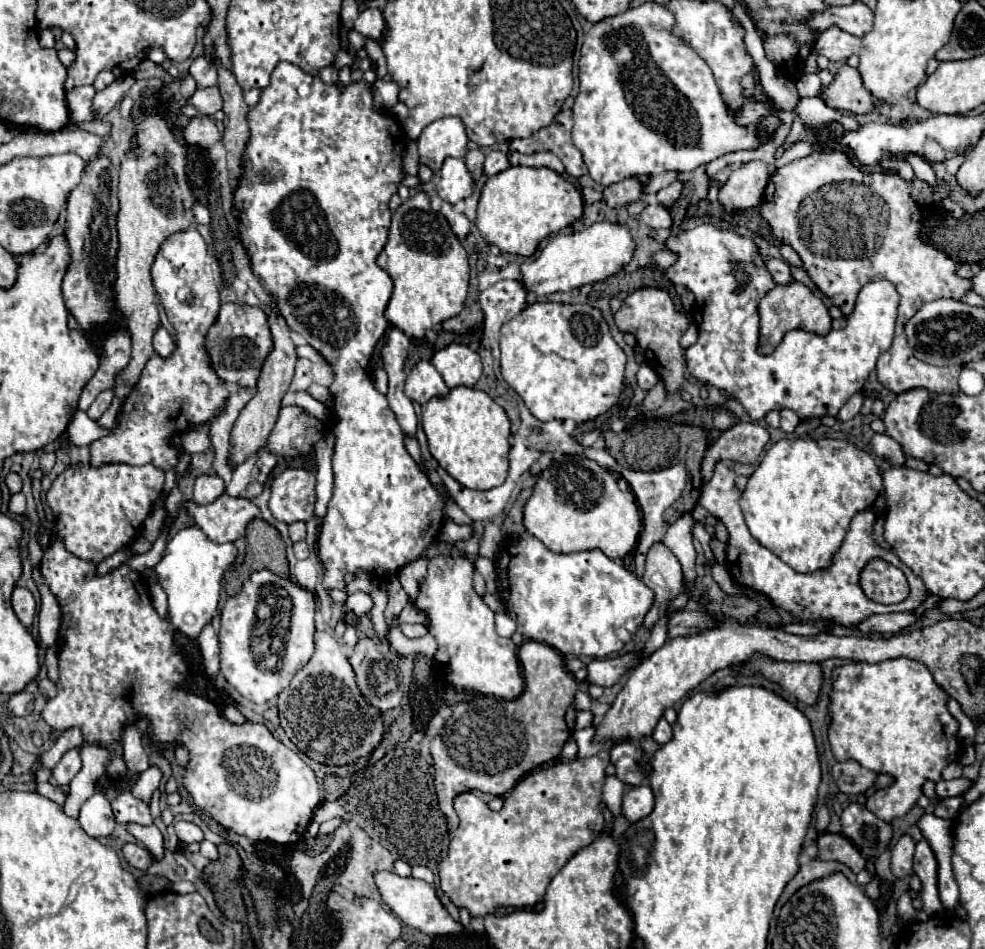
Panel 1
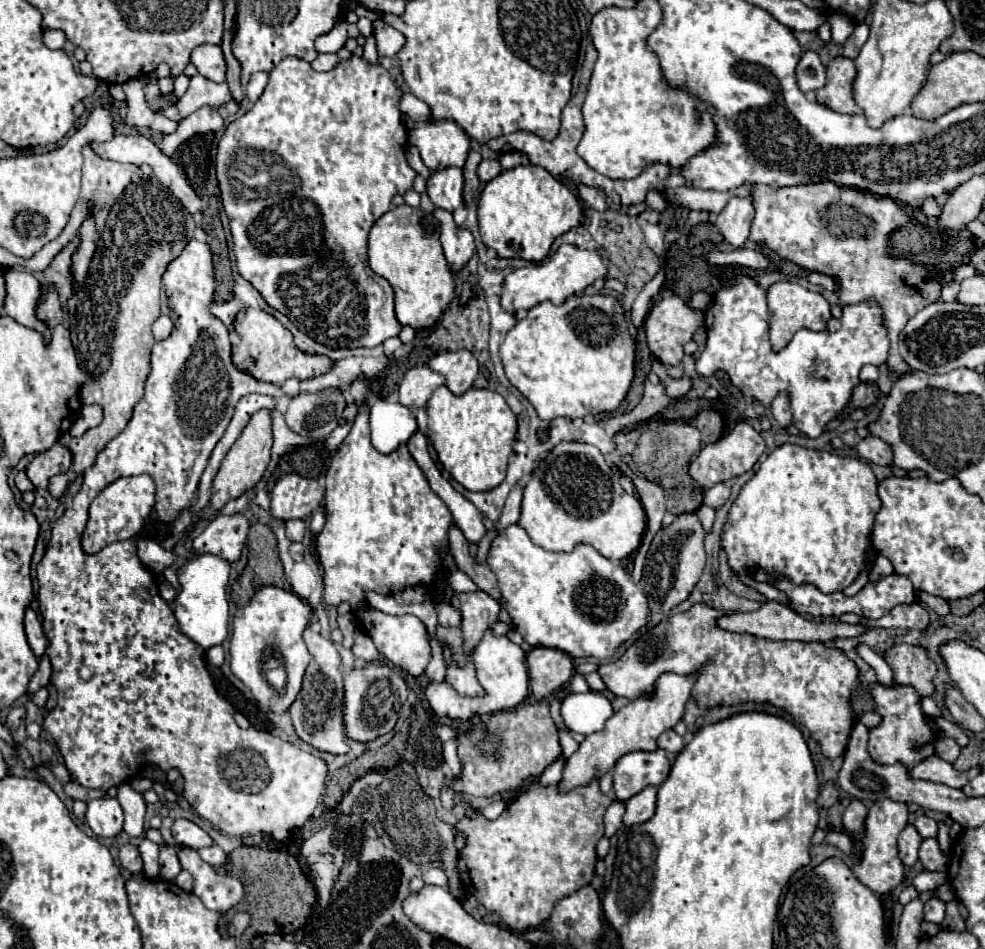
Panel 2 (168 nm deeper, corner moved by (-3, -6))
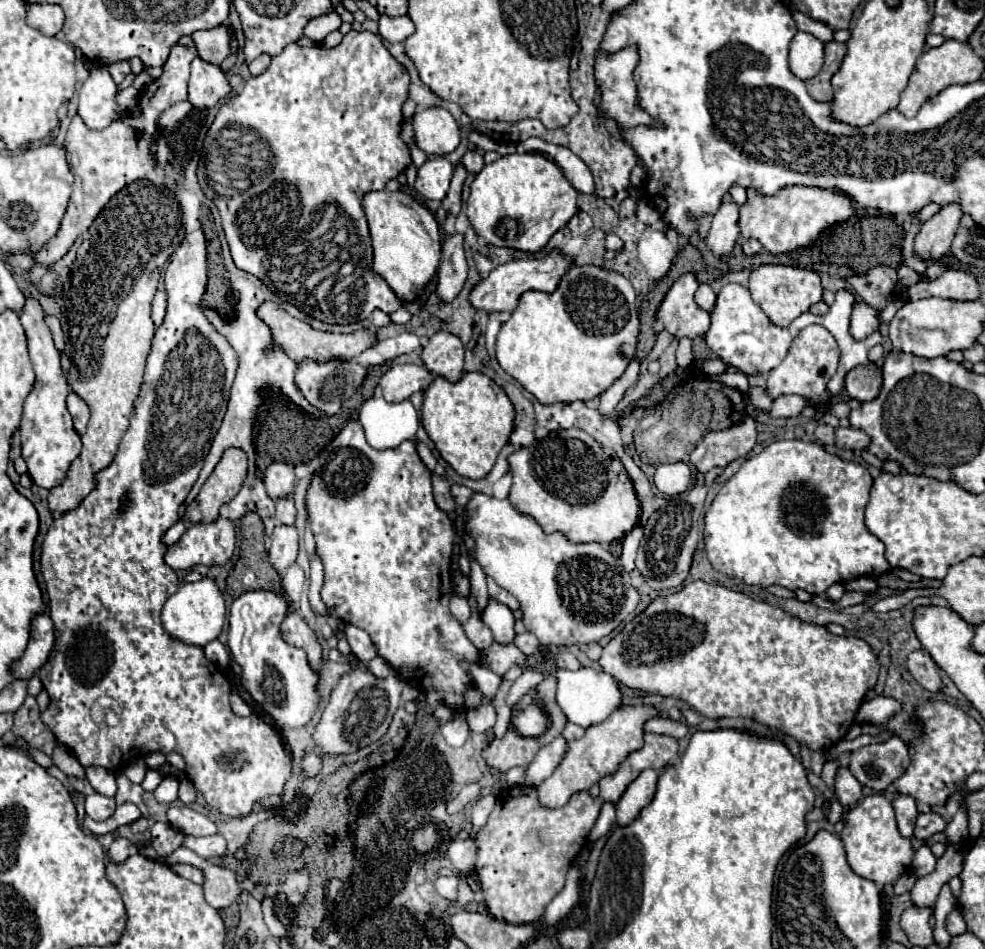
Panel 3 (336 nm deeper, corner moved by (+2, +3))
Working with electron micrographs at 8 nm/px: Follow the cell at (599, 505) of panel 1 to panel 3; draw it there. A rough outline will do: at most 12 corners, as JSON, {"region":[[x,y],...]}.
{"region":[[579,428],[507,460],[509,500],[549,534],[611,544],[633,484]]}

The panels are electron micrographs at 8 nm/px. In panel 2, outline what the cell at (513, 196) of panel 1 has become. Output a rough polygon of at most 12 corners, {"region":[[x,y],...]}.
{"region":[[546,169],[484,185],[478,227],[500,257],[536,261],[580,225],[582,205]]}

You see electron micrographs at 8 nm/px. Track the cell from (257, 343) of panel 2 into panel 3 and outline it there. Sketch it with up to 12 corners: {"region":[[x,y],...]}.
{"region":[[277,302],[259,316],[293,360],[355,360],[377,344],[371,328],[311,328]]}

